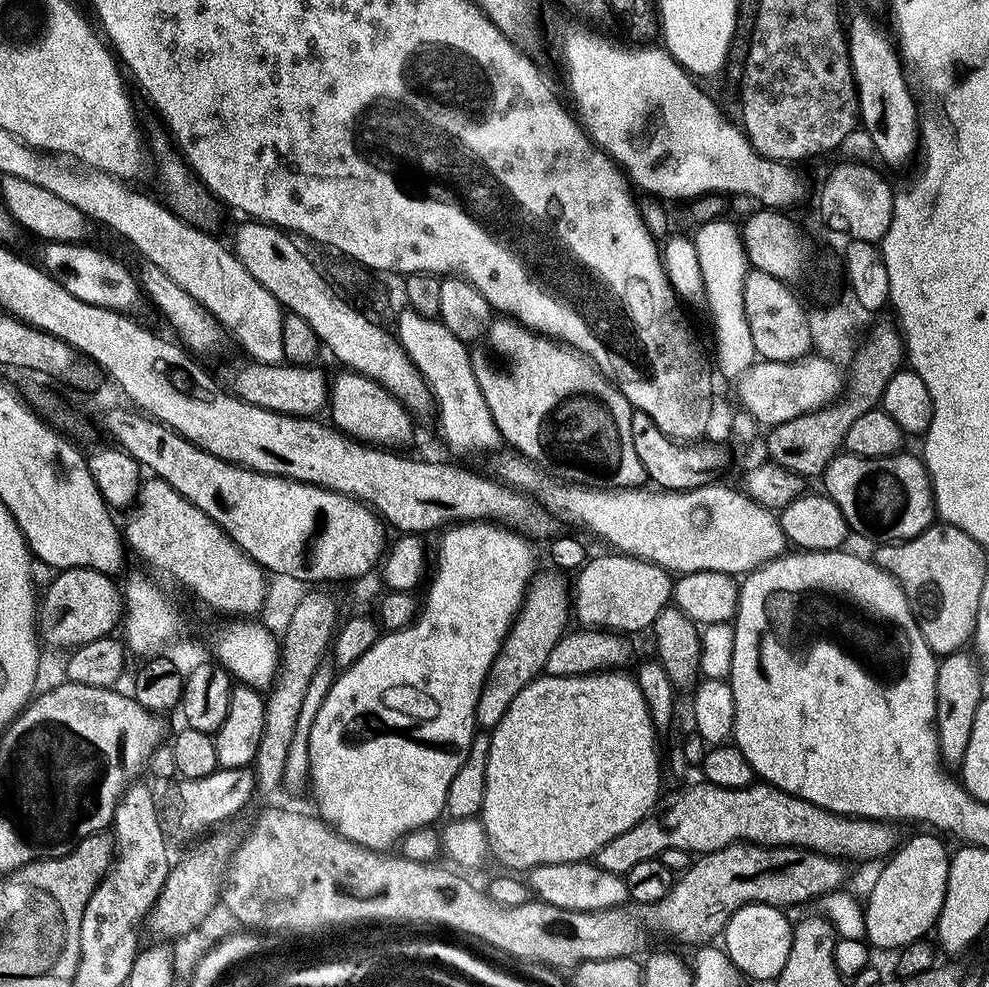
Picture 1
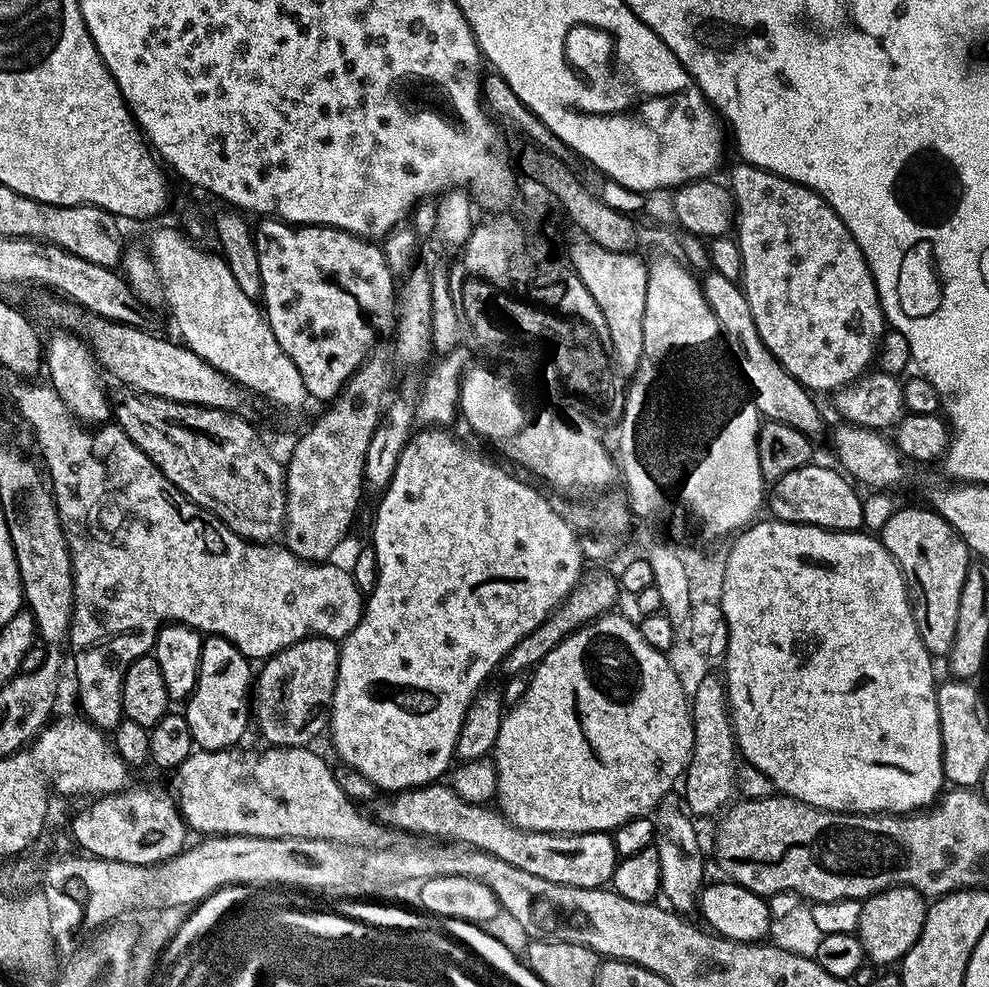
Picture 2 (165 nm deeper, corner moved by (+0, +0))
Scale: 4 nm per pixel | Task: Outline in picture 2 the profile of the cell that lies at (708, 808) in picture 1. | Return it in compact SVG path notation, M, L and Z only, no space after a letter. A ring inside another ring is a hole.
M444 782L395 793L381 806L380 816L379 819L389 829L401 828L404 832L417 832L420 836L438 836L479 852L489 852L502 858L502 862L510 862L510 866L518 870L526 870L526 874L546 878L546 882L554 882L558 886L603 888L611 885L618 863L616 842L609 833L528 832L512 824L495 807L466 802Z

